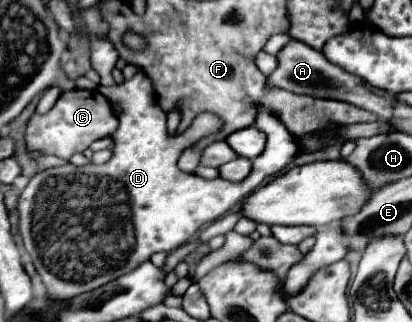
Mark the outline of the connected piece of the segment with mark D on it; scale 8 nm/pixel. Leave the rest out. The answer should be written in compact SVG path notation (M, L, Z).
M137 71L133 79L123 81L117 87L99 87L99 91L111 101L121 105L119 127L113 137L113 157L103 165L85 165L73 167L71 163L63 167L53 167L39 171L29 179L29 185L19 197L19 231L25 243L27 253L43 279L49 297L69 299L83 291L91 291L109 283L111 279L133 271L139 263L147 261L151 253L173 251L179 245L187 243L201 225L215 221L217 217L231 211L245 195L265 183L267 177L277 175L285 165L289 165L299 153L295 137L283 127L283 123L261 107L255 126L267 135L267 145L262 154L252 160L251 175L243 183L229 183L227 179L203 179L177 169L177 159L181 151L191 147L195 141L207 133L215 133L221 123L217 115L201 113L193 125L175 137L167 137L167 115L161 111L157 99L153 99L151 81L143 71Z

